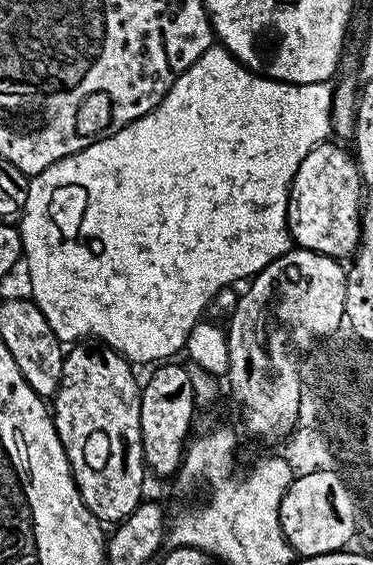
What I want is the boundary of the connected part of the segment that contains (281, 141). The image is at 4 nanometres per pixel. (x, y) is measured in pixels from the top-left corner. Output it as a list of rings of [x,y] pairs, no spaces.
[[[214,44],[198,61],[190,64],[190,68],[186,68],[186,72],[182,72],[176,77],[176,82],[170,88],[170,92],[149,114],[142,116],[138,120],[134,120],[128,126],[123,126],[117,134],[109,134],[107,138],[102,138],[99,142],[91,142],[85,150],[79,150],[76,154],[66,156],[62,160],[50,164],[50,168],[46,168],[41,174],[35,175],[29,181],[27,191],[23,195],[22,213],[18,218],[20,239],[24,245],[22,258],[25,263],[28,261],[28,282],[32,285],[32,294],[30,293],[31,301],[36,303],[36,306],[42,312],[42,316],[46,316],[46,324],[50,324],[50,328],[58,341],[62,344],[72,344],[77,340],[87,339],[84,338],[87,334],[93,334],[94,337],[101,338],[101,340],[96,340],[103,343],[107,349],[116,350],[123,358],[127,358],[133,364],[139,364],[139,362],[160,364],[165,360],[175,359],[172,357],[185,349],[191,330],[197,322],[201,321],[203,314],[200,313],[203,310],[207,311],[209,309],[210,303],[218,291],[235,287],[237,285],[235,282],[241,281],[240,283],[243,283],[245,280],[251,279],[259,270],[264,270],[271,262],[278,260],[278,256],[282,256],[289,250],[288,192],[292,188],[292,177],[298,172],[302,160],[306,160],[306,156],[315,146],[319,146],[321,142],[329,141],[330,135],[332,134],[332,91],[333,87],[328,82],[279,82],[273,78],[265,78],[255,74],[253,70],[245,68],[225,46]]]

